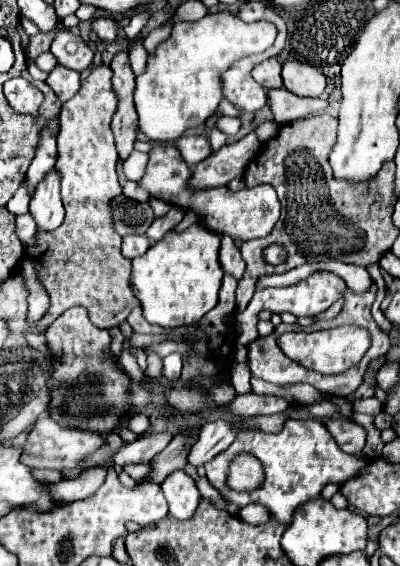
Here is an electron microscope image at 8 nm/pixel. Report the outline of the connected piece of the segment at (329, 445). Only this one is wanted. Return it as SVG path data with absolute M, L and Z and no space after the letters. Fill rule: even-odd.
M289 418L283 426L283 430L279 434L265 434L265 432L243 432L235 438L235 442L231 444L231 448L223 450L219 456L215 456L215 460L211 460L211 464L207 464L207 480L209 484L227 498L227 502L243 508L247 504L261 504L269 510L269 516L279 522L279 524L287 524L291 522L291 512L311 500L317 498L321 494L321 488L325 484L345 484L347 480L355 478L363 468L367 468L371 464L371 458L361 454L347 454L343 452L333 436L327 432L325 424L319 420L293 420ZM251 448L251 454L255 454L263 466L265 466L265 486L247 494L247 492L229 492L229 488L223 484L223 480L219 480L219 472L227 470L227 462L233 458L235 452L243 452Z

